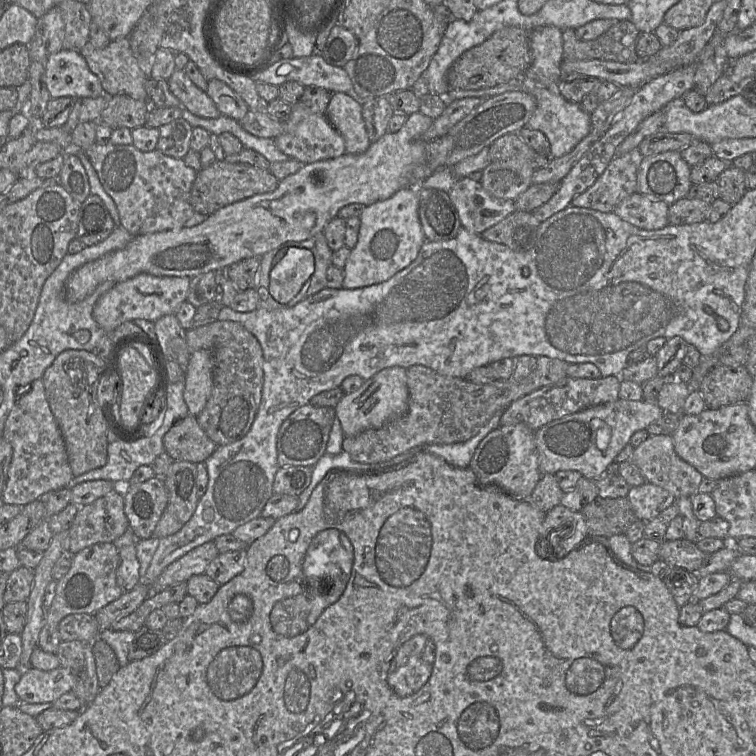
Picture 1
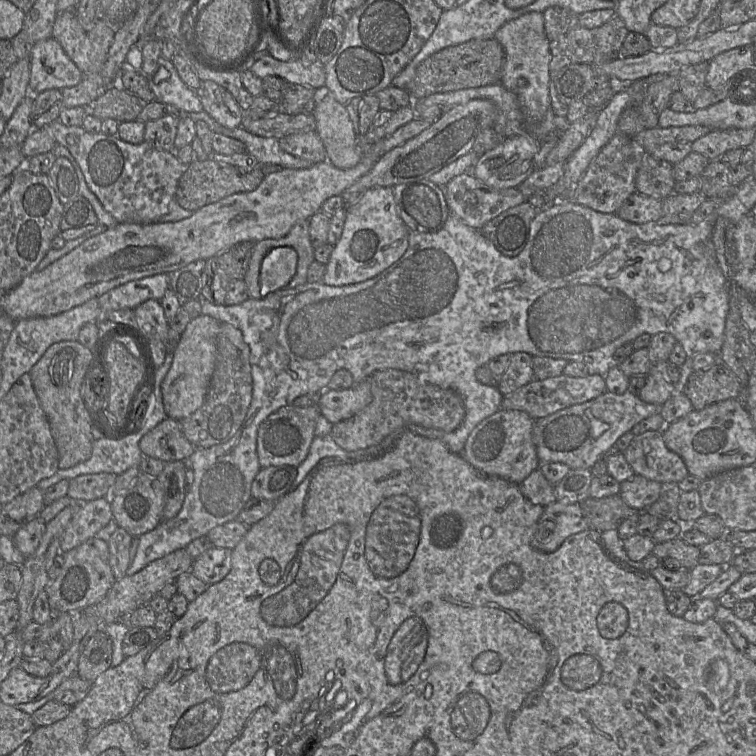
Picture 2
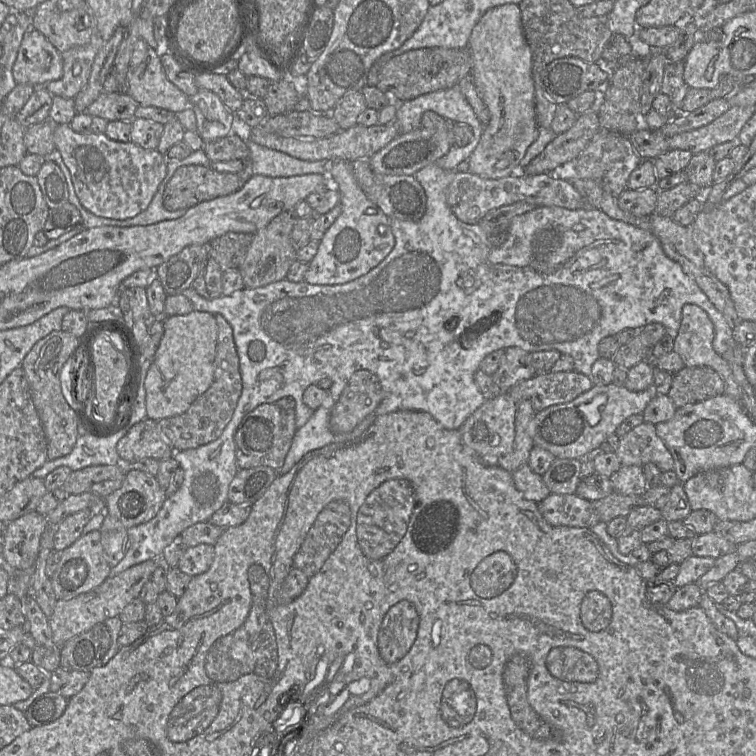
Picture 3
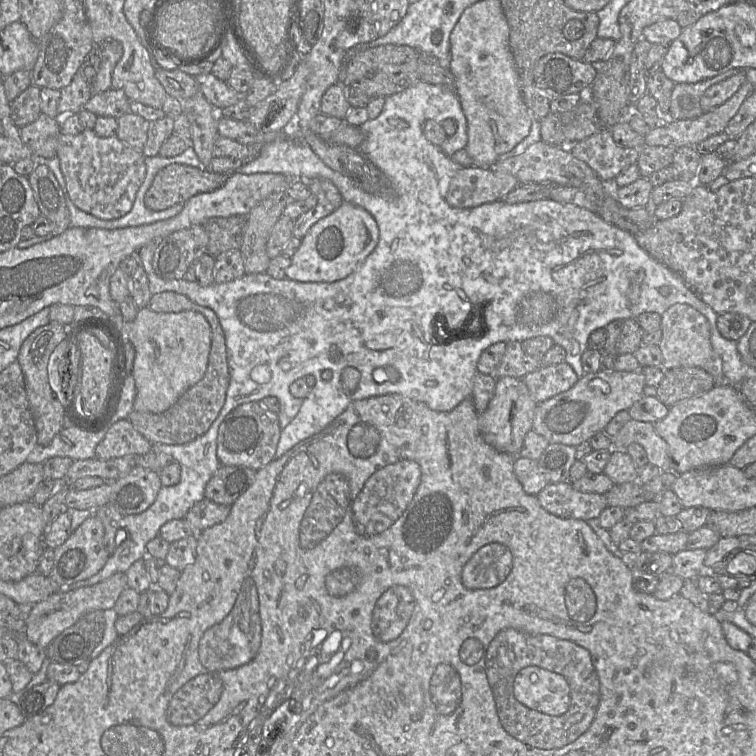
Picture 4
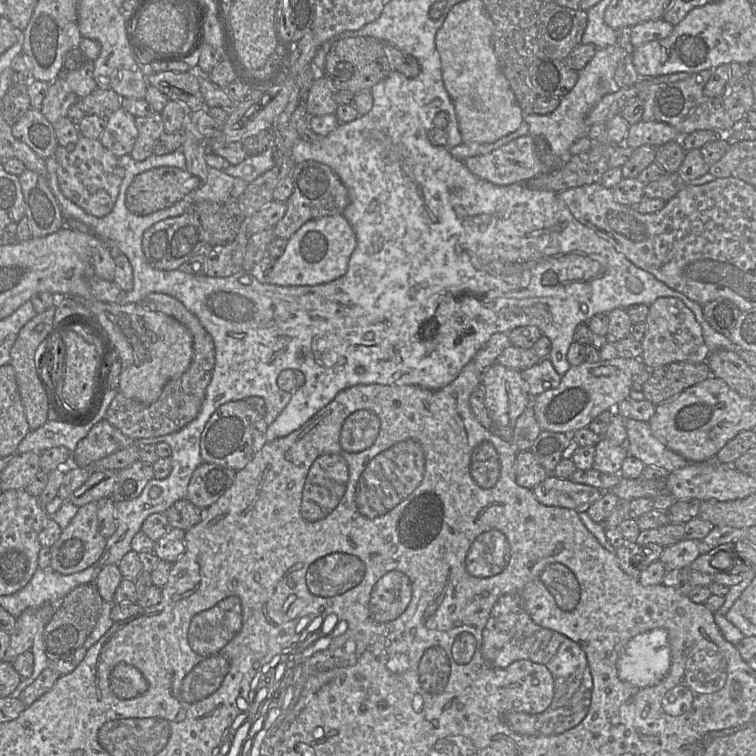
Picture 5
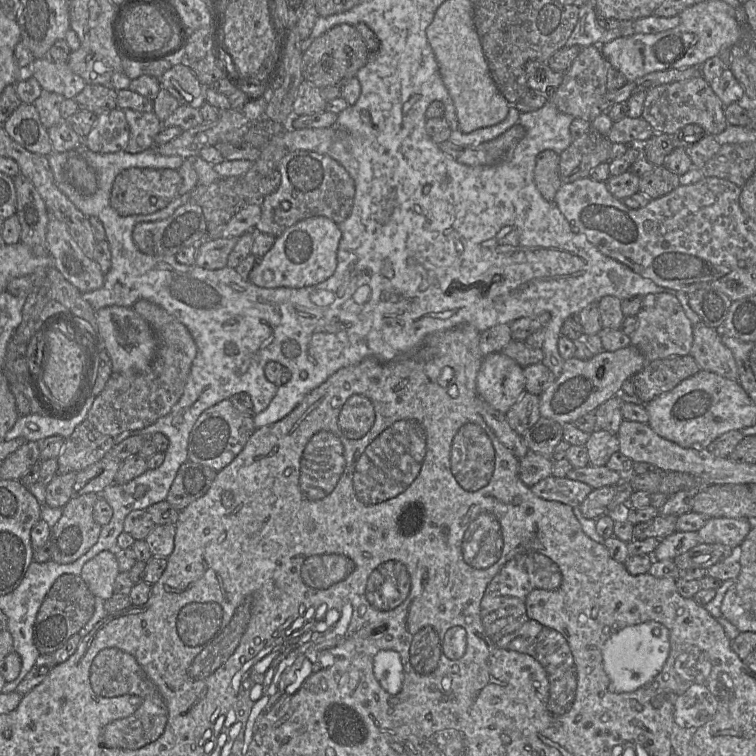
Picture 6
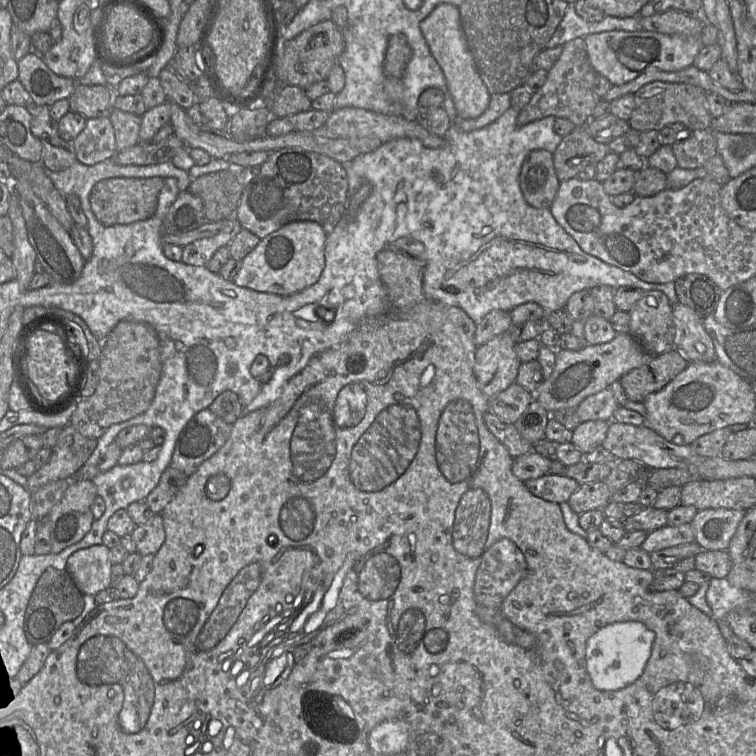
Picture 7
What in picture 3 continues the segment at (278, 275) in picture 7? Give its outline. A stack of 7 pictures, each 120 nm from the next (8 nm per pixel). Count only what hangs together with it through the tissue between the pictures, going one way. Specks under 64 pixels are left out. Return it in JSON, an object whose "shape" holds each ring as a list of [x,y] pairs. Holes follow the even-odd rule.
{"shape":[[[332,161],[327,175],[340,194],[342,211],[319,241],[317,254],[308,264],[304,281],[313,285],[336,285],[355,280],[381,263],[395,245],[389,217],[361,189],[351,161]]]}

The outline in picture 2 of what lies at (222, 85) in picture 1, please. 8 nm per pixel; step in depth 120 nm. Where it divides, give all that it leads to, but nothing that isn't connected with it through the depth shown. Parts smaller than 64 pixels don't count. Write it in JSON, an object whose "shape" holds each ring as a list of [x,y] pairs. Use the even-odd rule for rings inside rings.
{"shape":[[[201,81],[196,94],[203,105],[203,111],[220,125],[230,129],[243,125],[245,112],[222,86],[213,81]]]}

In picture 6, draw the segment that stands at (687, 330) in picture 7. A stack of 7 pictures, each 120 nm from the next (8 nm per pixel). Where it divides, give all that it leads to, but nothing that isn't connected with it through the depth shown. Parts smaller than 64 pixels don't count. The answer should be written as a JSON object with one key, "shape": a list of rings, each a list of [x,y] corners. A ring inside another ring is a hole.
{"shape":[[[703,322],[693,325],[690,355],[700,370],[738,381],[737,364],[731,350],[722,343],[720,333]]]}

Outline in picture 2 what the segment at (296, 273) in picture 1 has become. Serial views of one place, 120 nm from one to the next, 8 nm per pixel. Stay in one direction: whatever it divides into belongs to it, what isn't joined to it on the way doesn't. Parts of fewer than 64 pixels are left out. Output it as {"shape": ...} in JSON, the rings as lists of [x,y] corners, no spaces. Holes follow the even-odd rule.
{"shape":[[[278,247],[264,258],[260,270],[260,284],[266,294],[290,289],[289,282],[296,272],[298,253],[292,247]]]}

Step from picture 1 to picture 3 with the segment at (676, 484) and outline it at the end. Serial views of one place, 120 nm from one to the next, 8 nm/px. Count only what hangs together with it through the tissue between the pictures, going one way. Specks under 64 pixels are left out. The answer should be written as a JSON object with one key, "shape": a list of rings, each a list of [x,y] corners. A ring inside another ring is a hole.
{"shape":[[[644,421],[621,436],[615,453],[622,465],[643,467],[654,463],[661,471],[674,468],[670,451],[656,434],[655,425],[649,422]]]}

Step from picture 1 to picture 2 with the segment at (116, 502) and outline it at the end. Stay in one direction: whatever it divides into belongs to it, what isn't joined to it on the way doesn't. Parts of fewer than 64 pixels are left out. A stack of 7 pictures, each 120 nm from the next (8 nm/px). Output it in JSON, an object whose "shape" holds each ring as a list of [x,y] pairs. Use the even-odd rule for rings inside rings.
{"shape":[[[109,498],[80,503],[61,540],[60,553],[67,553],[88,539],[94,538],[112,520]]]}

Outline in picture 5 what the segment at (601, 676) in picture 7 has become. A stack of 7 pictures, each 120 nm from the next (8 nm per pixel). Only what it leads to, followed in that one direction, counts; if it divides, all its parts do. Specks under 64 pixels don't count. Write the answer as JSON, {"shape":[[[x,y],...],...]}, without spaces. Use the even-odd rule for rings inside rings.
{"shape":[[[655,628],[628,642],[617,669],[621,680],[637,688],[645,688],[664,678],[670,664],[668,633],[663,628]]]}

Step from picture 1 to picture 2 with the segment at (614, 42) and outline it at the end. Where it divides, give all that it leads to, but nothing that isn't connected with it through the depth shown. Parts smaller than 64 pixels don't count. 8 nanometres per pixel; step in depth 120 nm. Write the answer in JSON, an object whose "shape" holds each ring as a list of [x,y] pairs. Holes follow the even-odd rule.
{"shape":[[[558,6],[547,8],[543,13],[544,28],[550,49],[549,70],[550,83],[550,109],[560,117],[565,117],[567,105],[562,103],[555,91],[552,79],[563,67],[575,63],[599,64],[618,56],[618,52],[629,33],[624,21],[615,13],[607,22],[599,27],[588,29],[583,27],[578,15],[573,11]]]}

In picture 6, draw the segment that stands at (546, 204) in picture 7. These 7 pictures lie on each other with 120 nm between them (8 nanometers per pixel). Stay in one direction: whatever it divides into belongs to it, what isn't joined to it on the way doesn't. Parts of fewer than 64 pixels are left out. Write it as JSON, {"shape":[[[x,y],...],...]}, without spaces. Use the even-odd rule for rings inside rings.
{"shape":[[[551,150],[537,155],[534,181],[537,189],[547,201],[555,201],[556,193],[562,186],[559,176],[560,156]]]}

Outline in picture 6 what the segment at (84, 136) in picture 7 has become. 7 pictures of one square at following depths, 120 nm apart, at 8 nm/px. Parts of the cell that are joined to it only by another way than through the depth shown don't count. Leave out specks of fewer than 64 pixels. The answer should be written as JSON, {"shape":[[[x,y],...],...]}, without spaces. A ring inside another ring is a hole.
{"shape":[[[115,108],[97,115],[90,133],[82,139],[82,148],[100,154],[124,151],[129,136],[125,114],[123,110]]]}

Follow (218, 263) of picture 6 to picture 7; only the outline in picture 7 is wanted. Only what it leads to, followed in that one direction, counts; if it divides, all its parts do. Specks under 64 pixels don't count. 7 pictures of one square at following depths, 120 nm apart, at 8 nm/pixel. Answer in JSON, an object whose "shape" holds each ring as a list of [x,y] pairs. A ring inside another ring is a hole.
{"shape":[[[237,218],[228,219],[228,226],[217,235],[196,240],[183,247],[182,262],[193,266],[206,266],[215,252],[227,246],[243,229]]]}

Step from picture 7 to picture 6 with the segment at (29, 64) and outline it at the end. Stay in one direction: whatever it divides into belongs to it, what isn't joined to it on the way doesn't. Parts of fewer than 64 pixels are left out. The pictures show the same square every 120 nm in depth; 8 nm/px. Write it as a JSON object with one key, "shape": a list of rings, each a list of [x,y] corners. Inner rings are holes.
{"shape":[[[47,57],[34,59],[23,71],[35,78],[43,91],[60,94],[65,99],[75,99],[87,84],[67,63],[57,63]]]}

